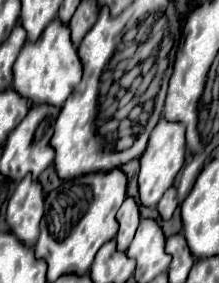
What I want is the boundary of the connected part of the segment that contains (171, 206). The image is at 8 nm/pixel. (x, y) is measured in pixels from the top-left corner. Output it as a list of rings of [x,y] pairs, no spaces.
[[[171,187],[171,189],[163,195],[163,199],[159,201],[159,205],[157,205],[157,211],[159,211],[161,219],[163,219],[163,221],[169,221],[171,215],[175,213],[177,205],[179,205],[179,203],[177,203],[177,195],[175,195],[175,189]]]

